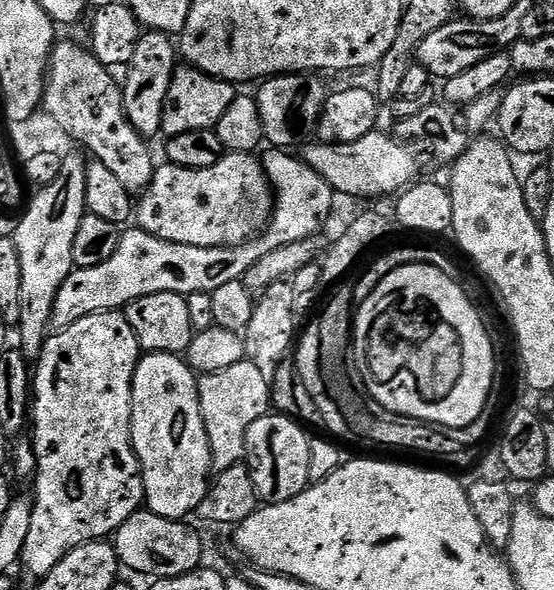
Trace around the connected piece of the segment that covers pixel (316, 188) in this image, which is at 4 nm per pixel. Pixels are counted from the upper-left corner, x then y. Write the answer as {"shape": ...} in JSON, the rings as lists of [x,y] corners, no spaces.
{"shape":[[[284,149],[266,151],[263,152],[262,162],[264,172],[268,175],[268,182],[272,184],[274,206],[272,221],[261,234],[240,247],[199,247],[178,245],[174,241],[162,241],[162,237],[154,237],[139,229],[125,230],[118,241],[118,249],[114,249],[114,257],[110,257],[110,261],[102,261],[102,265],[76,267],[70,273],[70,277],[62,281],[62,289],[58,289],[58,297],[54,301],[51,330],[64,331],[70,325],[74,325],[74,321],[82,321],[82,317],[90,317],[99,311],[120,311],[127,307],[130,301],[138,301],[138,297],[146,297],[150,293],[178,293],[185,297],[194,293],[210,293],[230,281],[243,279],[244,274],[251,267],[258,265],[258,261],[266,257],[266,253],[274,253],[274,249],[294,245],[303,239],[316,239],[319,231],[327,225],[328,218],[332,215],[332,198],[334,198],[332,186],[322,177],[318,177],[318,173],[314,173],[314,169],[310,169],[310,165],[306,165],[303,158],[296,156],[295,159],[292,153]]]}

